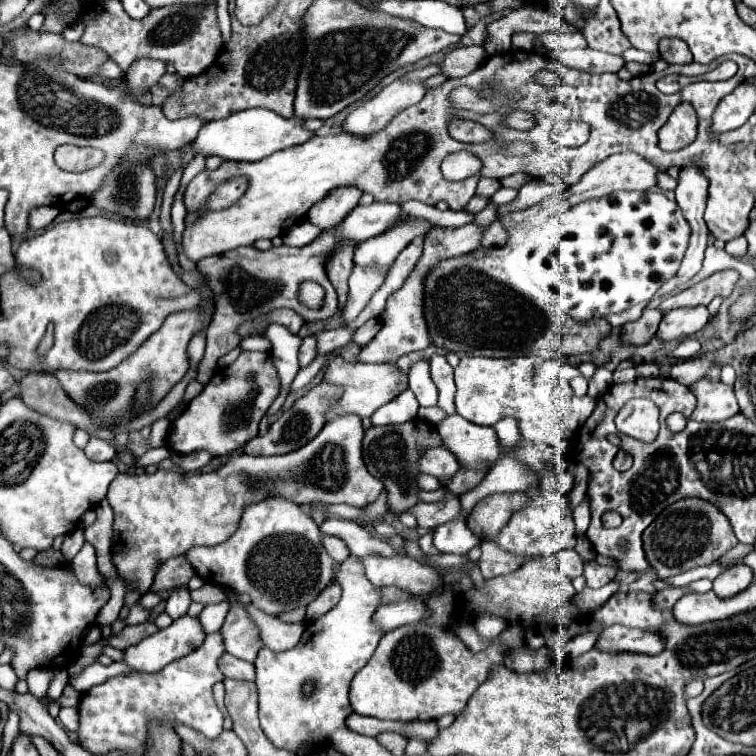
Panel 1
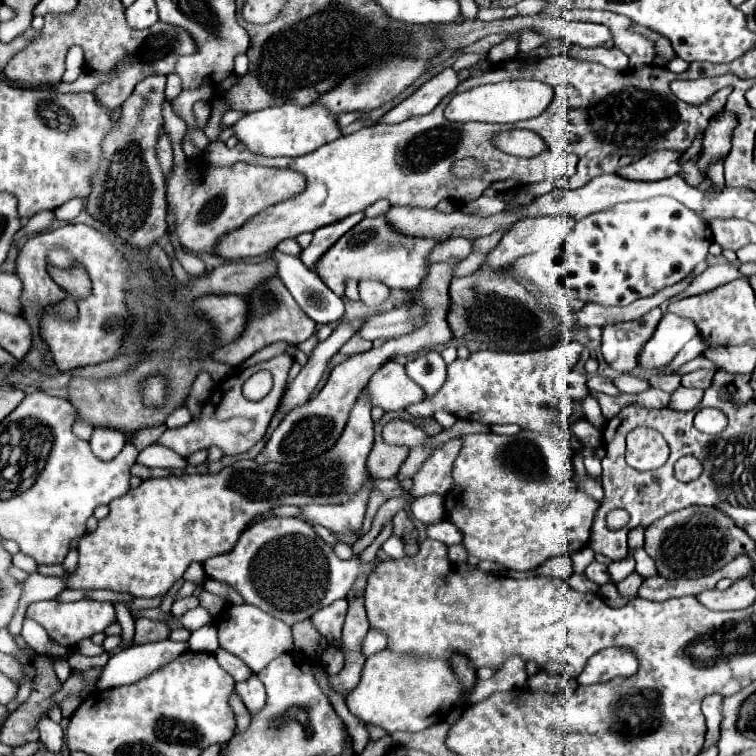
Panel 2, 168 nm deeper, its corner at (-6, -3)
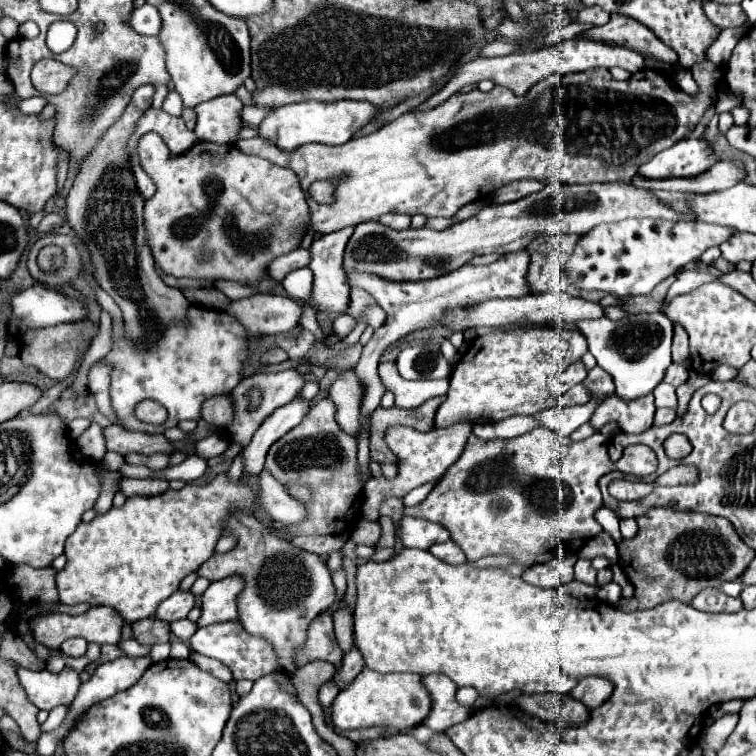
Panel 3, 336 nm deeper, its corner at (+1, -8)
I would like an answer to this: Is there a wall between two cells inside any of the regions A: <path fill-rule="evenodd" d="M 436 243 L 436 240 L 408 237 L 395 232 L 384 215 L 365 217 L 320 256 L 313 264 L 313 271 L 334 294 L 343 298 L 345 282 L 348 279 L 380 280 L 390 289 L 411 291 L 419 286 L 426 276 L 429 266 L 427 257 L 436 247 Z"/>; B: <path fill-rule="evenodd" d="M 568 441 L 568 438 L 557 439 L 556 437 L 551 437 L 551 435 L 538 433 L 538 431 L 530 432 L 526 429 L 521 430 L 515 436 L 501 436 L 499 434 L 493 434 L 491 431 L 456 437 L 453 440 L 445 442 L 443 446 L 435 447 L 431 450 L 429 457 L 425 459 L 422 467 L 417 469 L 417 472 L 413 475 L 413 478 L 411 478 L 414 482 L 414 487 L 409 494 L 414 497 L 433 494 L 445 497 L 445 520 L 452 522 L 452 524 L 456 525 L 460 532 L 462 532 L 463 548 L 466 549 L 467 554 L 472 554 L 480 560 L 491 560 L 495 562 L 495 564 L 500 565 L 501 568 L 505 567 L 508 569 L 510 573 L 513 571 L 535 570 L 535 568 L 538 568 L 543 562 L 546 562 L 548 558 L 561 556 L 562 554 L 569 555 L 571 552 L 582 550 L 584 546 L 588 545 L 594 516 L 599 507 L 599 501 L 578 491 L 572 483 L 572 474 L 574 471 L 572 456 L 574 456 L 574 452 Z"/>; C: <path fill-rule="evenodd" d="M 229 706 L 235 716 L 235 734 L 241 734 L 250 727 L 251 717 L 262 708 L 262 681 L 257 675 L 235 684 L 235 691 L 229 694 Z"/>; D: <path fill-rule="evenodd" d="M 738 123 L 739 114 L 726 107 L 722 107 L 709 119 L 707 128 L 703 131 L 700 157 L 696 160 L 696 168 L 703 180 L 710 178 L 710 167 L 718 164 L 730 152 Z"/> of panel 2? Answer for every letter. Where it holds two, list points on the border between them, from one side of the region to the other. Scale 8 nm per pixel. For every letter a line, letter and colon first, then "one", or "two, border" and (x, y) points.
A: one
B: two, border (461, 437), (461, 446), (452, 464), (451, 475), (453, 485), (451, 491), (444, 496)
C: two, border (235, 690), (244, 707), (252, 715)
D: one

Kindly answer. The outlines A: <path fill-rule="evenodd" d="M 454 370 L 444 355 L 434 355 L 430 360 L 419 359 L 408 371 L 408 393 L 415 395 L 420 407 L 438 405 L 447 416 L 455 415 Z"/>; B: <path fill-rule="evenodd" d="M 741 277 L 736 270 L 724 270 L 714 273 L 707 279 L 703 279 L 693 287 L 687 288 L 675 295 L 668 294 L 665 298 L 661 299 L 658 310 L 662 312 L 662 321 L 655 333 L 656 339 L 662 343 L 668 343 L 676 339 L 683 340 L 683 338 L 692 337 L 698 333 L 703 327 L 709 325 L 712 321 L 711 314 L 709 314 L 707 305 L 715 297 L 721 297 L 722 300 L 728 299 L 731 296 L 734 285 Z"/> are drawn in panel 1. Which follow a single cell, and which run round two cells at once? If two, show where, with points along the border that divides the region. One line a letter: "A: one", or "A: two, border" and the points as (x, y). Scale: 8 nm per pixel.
A: two, border (429, 360), (430, 376), (438, 392), (437, 404)
B: two, border (705, 307), (698, 305), (683, 306), (670, 309), (663, 314)

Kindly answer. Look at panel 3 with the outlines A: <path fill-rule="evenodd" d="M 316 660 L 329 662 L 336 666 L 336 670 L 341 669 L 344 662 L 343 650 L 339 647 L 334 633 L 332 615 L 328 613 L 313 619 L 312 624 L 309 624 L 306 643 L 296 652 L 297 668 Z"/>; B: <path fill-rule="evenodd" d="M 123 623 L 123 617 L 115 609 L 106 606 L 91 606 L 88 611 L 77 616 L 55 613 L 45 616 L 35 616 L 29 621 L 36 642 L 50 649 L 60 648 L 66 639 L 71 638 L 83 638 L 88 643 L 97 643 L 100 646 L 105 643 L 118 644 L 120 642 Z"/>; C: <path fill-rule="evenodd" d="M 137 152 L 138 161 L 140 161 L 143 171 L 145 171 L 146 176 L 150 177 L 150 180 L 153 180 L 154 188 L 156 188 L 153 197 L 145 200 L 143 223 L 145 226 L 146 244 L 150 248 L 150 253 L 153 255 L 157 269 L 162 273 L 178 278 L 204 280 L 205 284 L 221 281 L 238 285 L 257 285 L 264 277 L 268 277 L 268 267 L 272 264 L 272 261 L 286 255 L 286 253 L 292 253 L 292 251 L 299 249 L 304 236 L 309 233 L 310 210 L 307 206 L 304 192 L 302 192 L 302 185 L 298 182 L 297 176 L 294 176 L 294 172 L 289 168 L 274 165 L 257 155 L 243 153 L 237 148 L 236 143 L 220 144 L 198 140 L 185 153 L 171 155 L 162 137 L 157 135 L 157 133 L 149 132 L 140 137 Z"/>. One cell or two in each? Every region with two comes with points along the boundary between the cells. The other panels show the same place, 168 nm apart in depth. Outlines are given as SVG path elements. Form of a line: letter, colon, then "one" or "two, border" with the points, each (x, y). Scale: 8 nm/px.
A: one
B: one
C: one

